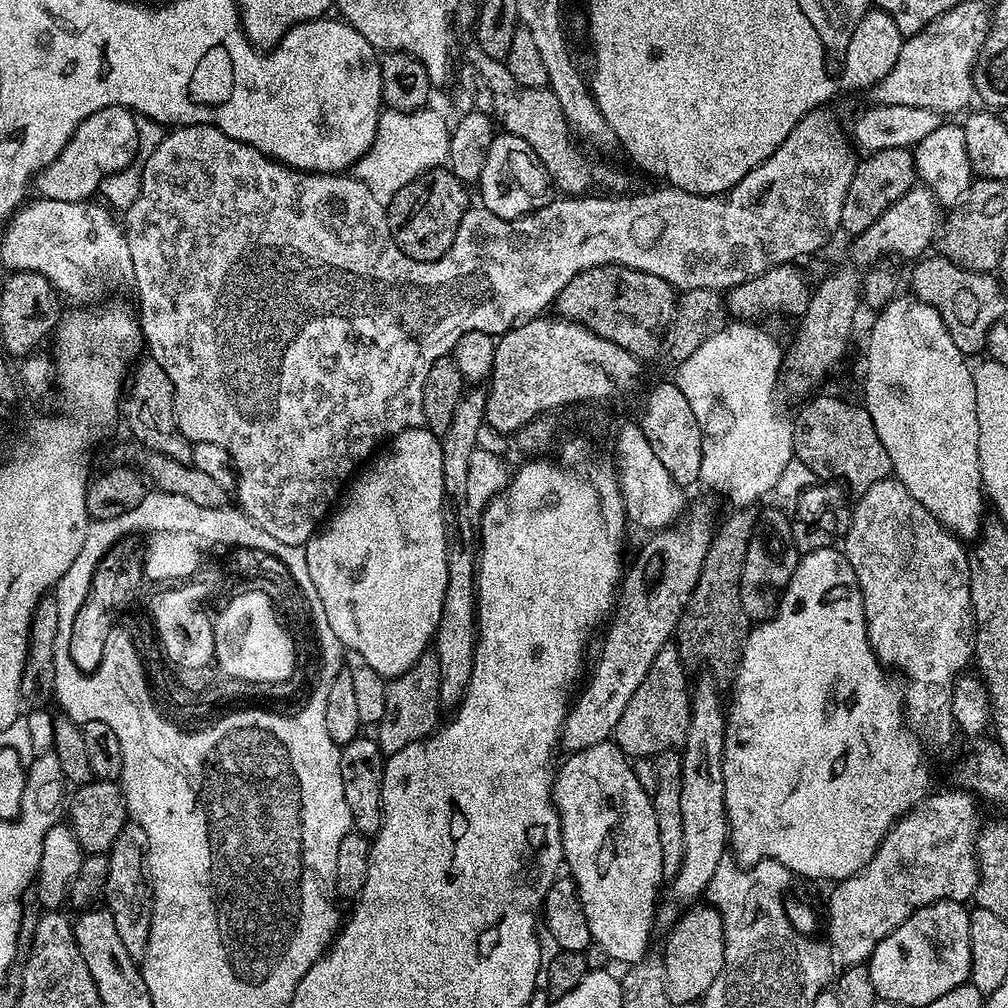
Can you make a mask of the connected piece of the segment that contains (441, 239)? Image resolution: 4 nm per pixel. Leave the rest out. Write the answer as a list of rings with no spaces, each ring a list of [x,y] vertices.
[[[448,166],[429,168],[402,186],[386,205],[390,234],[396,245],[415,260],[441,260],[452,248],[458,226],[470,207],[467,190]]]

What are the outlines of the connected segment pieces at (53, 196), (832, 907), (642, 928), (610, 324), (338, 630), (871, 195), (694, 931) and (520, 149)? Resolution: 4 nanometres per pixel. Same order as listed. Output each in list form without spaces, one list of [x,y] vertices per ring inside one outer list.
[[[103,108],[85,117],[74,130],[74,134],[66,142],[66,146],[60,155],[56,156],[45,168],[40,169],[34,180],[36,188],[45,200],[57,200],[58,202],[88,202],[99,193],[100,181],[105,176],[113,176],[115,172],[123,172],[133,163],[132,159],[138,156],[140,139],[136,129],[137,117],[127,108]]]
[[[955,791],[940,792],[929,800],[921,799],[907,815],[897,819],[888,829],[868,865],[833,887],[836,889],[828,900],[828,936],[832,939],[831,951],[837,961],[841,960],[841,965],[864,964],[871,960],[878,942],[893,932],[911,912],[925,908],[928,904],[968,902],[975,897],[976,883],[980,880],[974,851],[974,833],[978,828],[977,801],[971,792]]]
[[[605,742],[603,744],[590,744],[587,748],[579,749],[567,757],[568,761],[561,766],[560,772],[555,773],[552,781],[552,802],[556,805],[556,813],[560,815],[560,842],[564,847],[564,858],[566,861],[567,871],[573,880],[576,881],[580,897],[582,898],[582,906],[586,910],[586,918],[590,922],[590,930],[592,938],[598,942],[598,946],[602,946],[602,950],[606,950],[609,961],[616,960],[623,966],[631,966],[640,963],[645,959],[648,948],[648,935],[654,927],[654,915],[658,906],[656,900],[656,891],[660,888],[660,880],[665,879],[664,867],[662,866],[662,846],[658,843],[658,822],[654,818],[654,806],[652,805],[652,797],[649,789],[640,785],[640,780],[636,777],[636,772],[631,768],[629,757],[620,751],[620,747],[614,742]]]
[[[599,264],[578,273],[556,297],[554,308],[561,312],[564,320],[575,320],[588,331],[622,346],[630,354],[645,358],[654,355],[659,348],[661,351],[666,333],[672,327],[678,311],[678,292],[662,278],[641,269],[630,269],[618,264]]]
[[[427,427],[405,428],[404,431],[391,437],[387,447],[351,481],[352,489],[349,490],[348,497],[346,497],[347,492],[343,497],[344,505],[340,509],[337,507],[327,517],[326,523],[313,535],[304,548],[306,566],[310,566],[310,578],[314,582],[314,590],[318,590],[318,598],[322,598],[322,610],[326,610],[326,622],[330,622],[330,630],[334,630],[334,634],[348,652],[362,654],[362,658],[366,658],[366,662],[370,662],[370,666],[374,666],[374,670],[378,670],[378,674],[385,678],[400,676],[412,668],[418,657],[429,651],[436,634],[436,627],[440,624],[440,615],[444,609],[444,595],[448,585],[448,539],[444,530],[446,501],[442,482],[442,462],[445,458],[446,448],[441,437],[429,432]]]
[[[887,148],[863,158],[864,161],[856,164],[850,178],[850,190],[846,190],[846,202],[842,204],[840,228],[851,234],[859,234],[874,226],[882,213],[908,193],[917,179],[916,157],[907,148]]]
[[[705,903],[706,905],[699,904],[692,906],[697,906],[697,908],[690,909],[688,913],[685,911],[676,920],[670,930],[672,933],[669,934],[668,941],[664,944],[662,959],[666,970],[666,994],[668,995],[668,1003],[672,1006],[690,1004],[694,1000],[699,1001],[710,990],[714,978],[718,978],[718,974],[722,970],[722,962],[724,961],[724,924],[720,921],[719,915],[707,903]]]
[[[509,134],[497,135],[489,145],[484,155],[484,165],[478,181],[478,188],[480,188],[479,203],[489,212],[498,214],[498,218],[506,218],[507,220],[517,220],[520,216],[527,216],[529,212],[537,212],[542,206],[546,206],[554,196],[553,182],[548,177],[542,159],[538,158],[538,155],[526,141]]]

